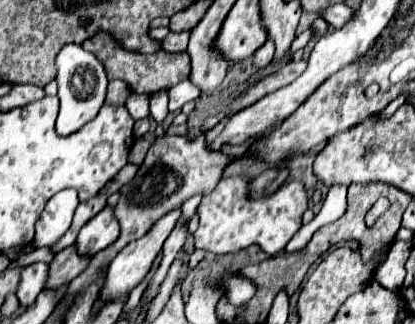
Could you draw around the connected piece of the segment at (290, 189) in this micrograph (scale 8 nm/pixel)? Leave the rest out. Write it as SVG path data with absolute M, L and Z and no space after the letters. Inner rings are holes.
M226 178L220 180L218 186L202 198L198 206L200 226L194 232L194 246L202 250L210 250L214 254L226 254L250 244L258 244L270 256L280 254L290 238L302 228L302 214L308 208L308 196L302 182L290 182L278 188L272 196L264 196L262 200L248 200L248 180L246 178ZM272 232L274 232L274 250L272 250Z

